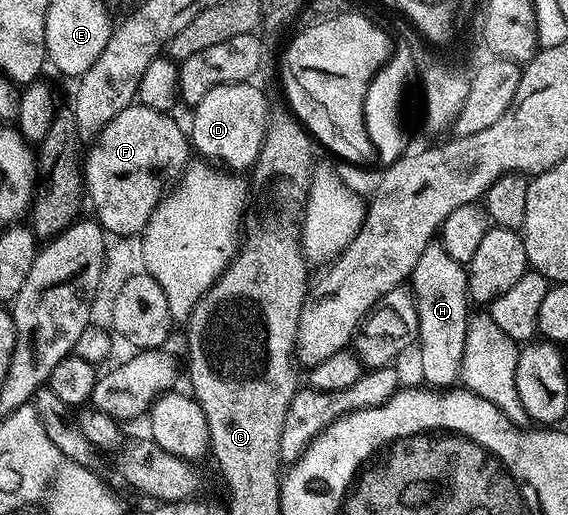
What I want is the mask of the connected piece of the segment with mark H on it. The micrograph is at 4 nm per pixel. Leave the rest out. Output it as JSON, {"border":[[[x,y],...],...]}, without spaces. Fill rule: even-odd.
{"border":[[[429,243],[414,266],[410,277],[410,291],[418,310],[418,349],[423,383],[438,389],[452,386],[460,379],[460,363],[466,346],[470,297],[468,270],[446,254],[443,244]]]}

